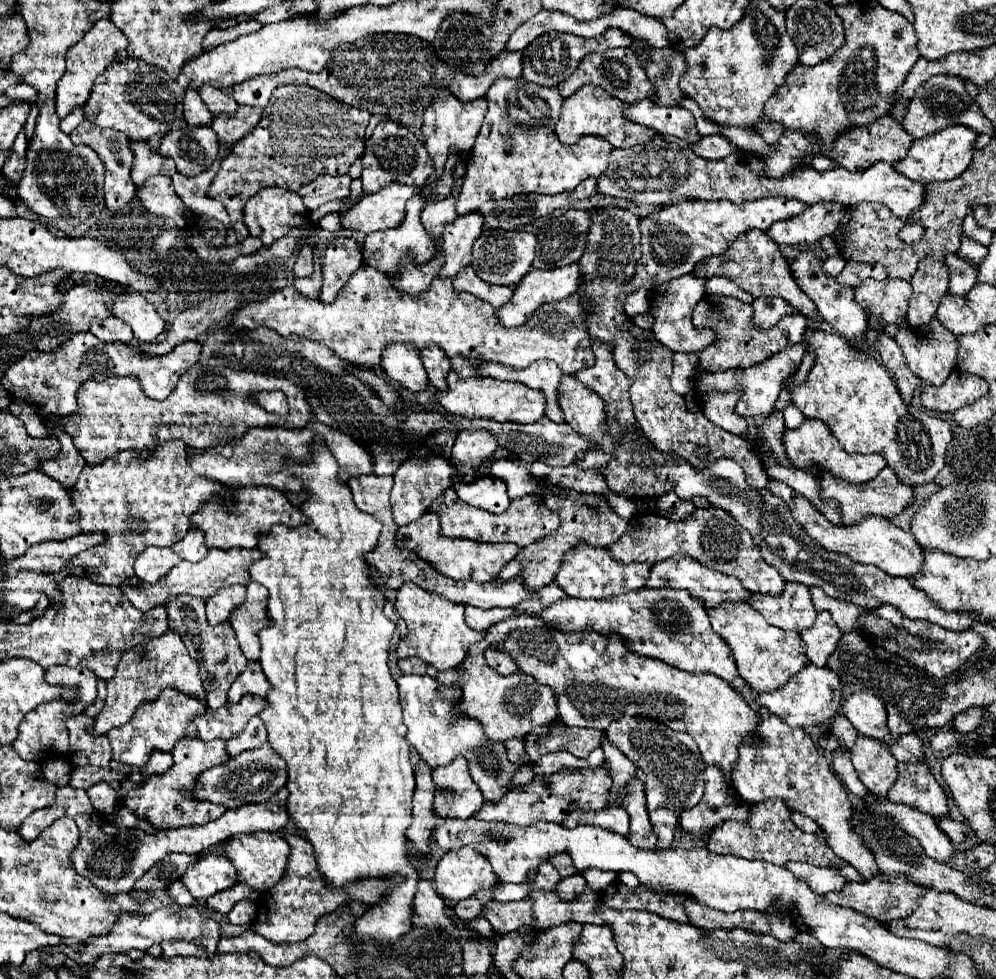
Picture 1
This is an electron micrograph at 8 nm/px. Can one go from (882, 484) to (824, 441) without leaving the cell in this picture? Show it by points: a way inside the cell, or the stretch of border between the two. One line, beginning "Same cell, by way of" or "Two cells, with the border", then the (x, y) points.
Two cells, with the border (810, 471), (813, 467), (817, 467), (823, 473), (827, 472), (838, 480), (843, 480), (848, 484), (857, 486), (873, 480), (887, 465)

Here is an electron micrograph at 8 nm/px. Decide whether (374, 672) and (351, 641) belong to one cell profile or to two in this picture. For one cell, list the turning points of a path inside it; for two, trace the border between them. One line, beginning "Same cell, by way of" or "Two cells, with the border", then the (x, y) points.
Same cell, by way of (350, 646)

